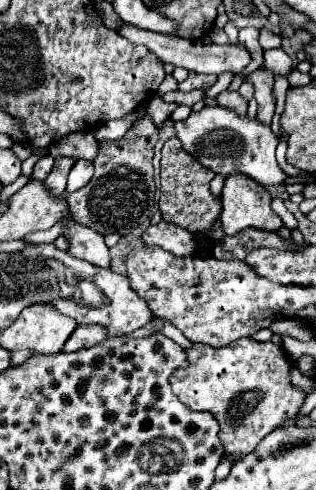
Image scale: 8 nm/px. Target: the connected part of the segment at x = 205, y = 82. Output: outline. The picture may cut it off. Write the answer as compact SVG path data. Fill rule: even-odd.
M192 71L192 73L188 75L188 79L180 83L180 89L182 89L182 91L192 91L192 89L202 89L202 91L206 91L206 89L210 89L210 87L216 83L216 79L218 79L218 77L214 77L214 75L204 75L204 73L194 73L194 71Z

